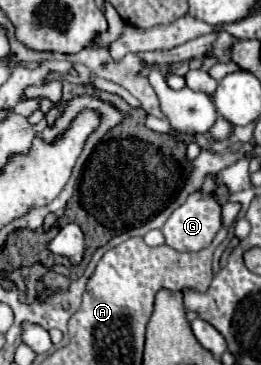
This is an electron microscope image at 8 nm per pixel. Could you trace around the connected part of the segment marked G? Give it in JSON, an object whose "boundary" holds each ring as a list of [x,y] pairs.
{"boundary":[[[196,192],[162,226],[166,244],[178,252],[206,248],[222,226],[220,206],[210,194]]]}

